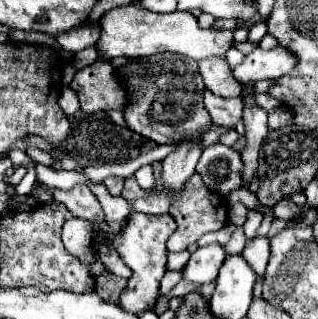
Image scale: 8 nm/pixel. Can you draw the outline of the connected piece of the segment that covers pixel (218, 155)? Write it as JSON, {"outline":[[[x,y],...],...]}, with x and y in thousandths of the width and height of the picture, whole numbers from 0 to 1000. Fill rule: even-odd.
{"outline":[[[670,451],[645,464],[619,520],[619,545],[664,596],[714,614],[726,596],[764,577],[764,508],[733,464]]]}

